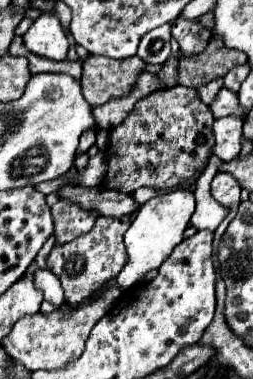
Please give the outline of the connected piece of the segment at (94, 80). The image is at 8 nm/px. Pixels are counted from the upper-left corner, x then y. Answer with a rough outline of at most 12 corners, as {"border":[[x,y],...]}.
{"border":[[89,56],[85,100],[125,96],[145,62]]}

